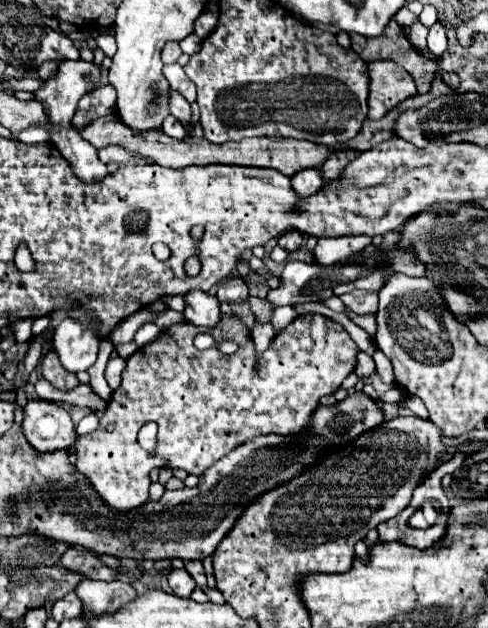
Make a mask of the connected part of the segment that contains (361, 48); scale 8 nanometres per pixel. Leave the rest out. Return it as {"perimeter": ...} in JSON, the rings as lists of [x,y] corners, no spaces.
{"perimeter":[[[391,20],[387,24],[387,28],[383,30],[383,34],[377,38],[365,38],[365,36],[353,34],[353,32],[349,36],[351,36],[353,50],[365,62],[393,60],[413,76],[419,94],[429,92],[433,74],[437,70],[437,62],[423,58],[419,54],[419,50],[415,50],[415,46],[409,42],[405,30],[395,20]]]}

